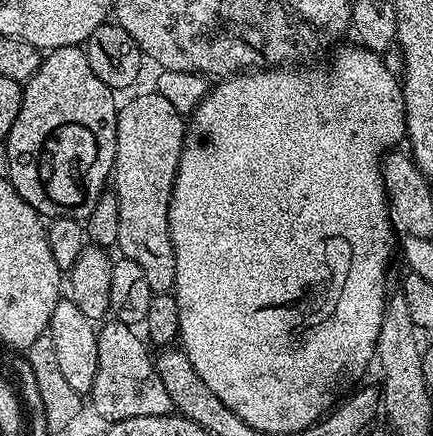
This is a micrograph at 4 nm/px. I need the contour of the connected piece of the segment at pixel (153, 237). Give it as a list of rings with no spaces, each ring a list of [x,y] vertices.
[[[152,91],[153,93],[141,93],[136,97],[130,96],[129,108],[121,115],[117,122],[117,146],[115,147],[115,159],[113,160],[113,172],[111,174],[111,189],[116,194],[119,205],[119,235],[116,248],[120,256],[131,259],[131,263],[136,263],[143,276],[147,279],[147,287],[151,287],[153,293],[168,293],[175,283],[175,247],[171,243],[171,231],[169,230],[169,204],[173,198],[173,188],[175,187],[175,175],[179,171],[179,159],[181,158],[181,149],[185,145],[185,135],[187,132],[187,121],[181,112],[174,107],[171,99],[165,97],[164,92]]]

